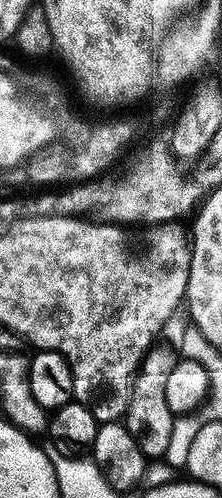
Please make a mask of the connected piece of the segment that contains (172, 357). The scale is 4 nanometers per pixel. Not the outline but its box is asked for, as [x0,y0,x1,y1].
[125,343,181,461]

